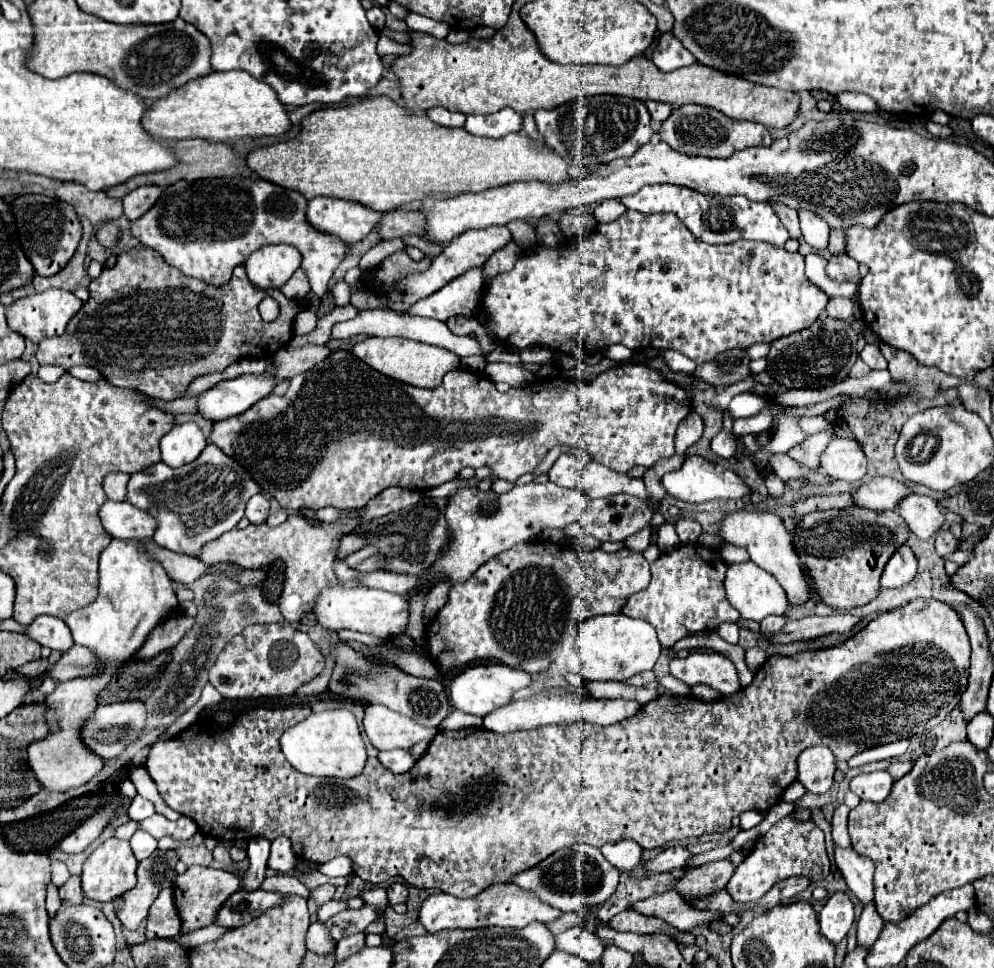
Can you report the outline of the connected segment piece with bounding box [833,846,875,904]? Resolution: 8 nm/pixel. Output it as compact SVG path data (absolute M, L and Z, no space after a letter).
M833 848L835 854L835 866L843 872L843 878L849 886L849 890L863 902L871 902L873 898L873 862L871 858L865 858L857 854L853 848Z

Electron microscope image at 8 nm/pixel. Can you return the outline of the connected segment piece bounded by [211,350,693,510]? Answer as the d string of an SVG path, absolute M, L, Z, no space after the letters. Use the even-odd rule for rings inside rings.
M345 350L333 352L333 356L319 364L319 368L307 372L313 374L315 380L311 378L307 382L307 374L293 376L289 380L289 390L285 396L269 394L247 412L225 418L221 422L213 422L211 442L217 444L219 450L223 450L227 456L235 458L263 488L263 492L267 492L281 504L281 508L299 510L301 506L309 506L315 510L333 506L339 510L359 510L389 486L401 486L421 492L457 478L459 470L465 466L491 466L497 478L515 482L521 474L533 472L543 456L559 444L577 446L585 450L593 462L609 466L611 470L621 474L627 474L637 464L649 468L657 460L673 456L677 426L681 420L687 418L693 404L691 390L679 388L677 384L669 382L659 370L653 370L645 364L615 366L593 380L569 382L553 378L545 382L535 382L533 386L511 388L501 394L487 376L463 368L447 372L439 388L423 390L387 378L383 374L369 374L369 370L365 372L361 370L361 366L357 366L357 374L351 374L349 364L355 362L357 360L353 358L353 354ZM333 362L345 362L347 374L341 376L339 370L331 366ZM279 418L281 426L275 434L275 426L271 424ZM321 428L323 432L327 430L323 434L321 446L317 446L315 452L307 452L305 456L301 456L297 448L305 446L307 450L311 444L315 444L315 432L321 434Z

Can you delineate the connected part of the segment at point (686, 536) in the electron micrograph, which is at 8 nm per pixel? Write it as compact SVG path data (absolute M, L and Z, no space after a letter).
M679 518L675 522L675 530L677 530L681 544L695 544L699 540L699 534L701 534L701 524L695 522L695 520Z

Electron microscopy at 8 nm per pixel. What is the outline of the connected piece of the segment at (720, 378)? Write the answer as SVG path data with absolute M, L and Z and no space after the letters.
M743 348L725 350L725 354L717 354L713 362L705 362L697 366L695 376L709 382L711 386L731 386L751 374L749 362L751 358Z

